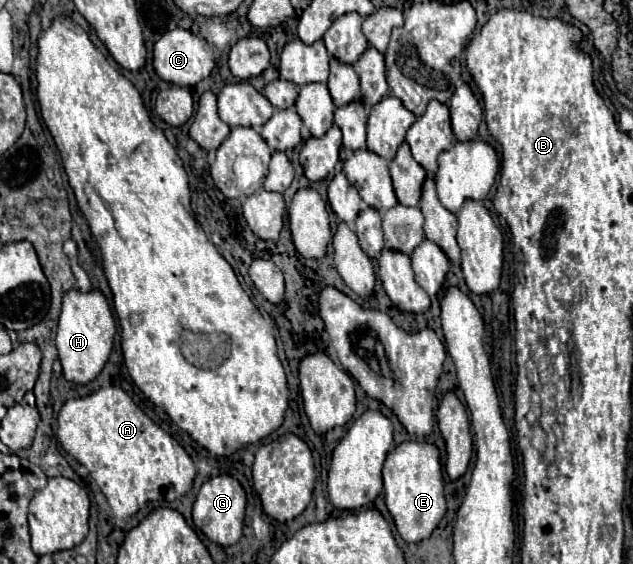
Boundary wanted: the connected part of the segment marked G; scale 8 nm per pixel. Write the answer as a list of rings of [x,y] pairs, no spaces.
[[[216,475],[210,477],[198,491],[198,497],[192,507],[192,519],[194,525],[200,527],[200,531],[214,543],[228,547],[234,545],[242,537],[242,525],[244,525],[244,513],[246,513],[246,493],[238,479],[232,475]]]

